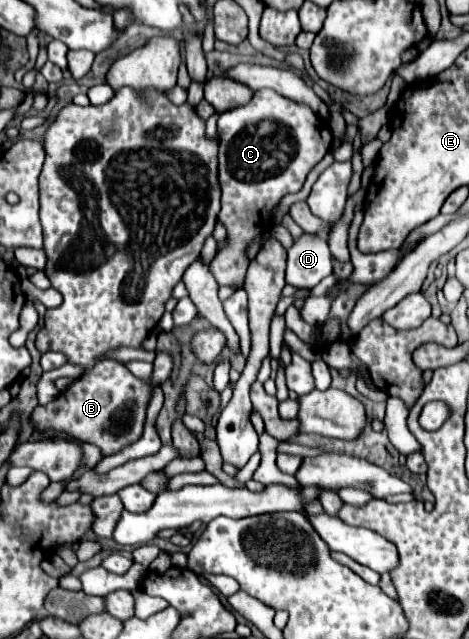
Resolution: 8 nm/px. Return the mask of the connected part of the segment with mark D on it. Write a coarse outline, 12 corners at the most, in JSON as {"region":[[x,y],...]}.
{"region":[[303,233],[287,249],[287,283],[313,289],[333,273],[327,239]]}

